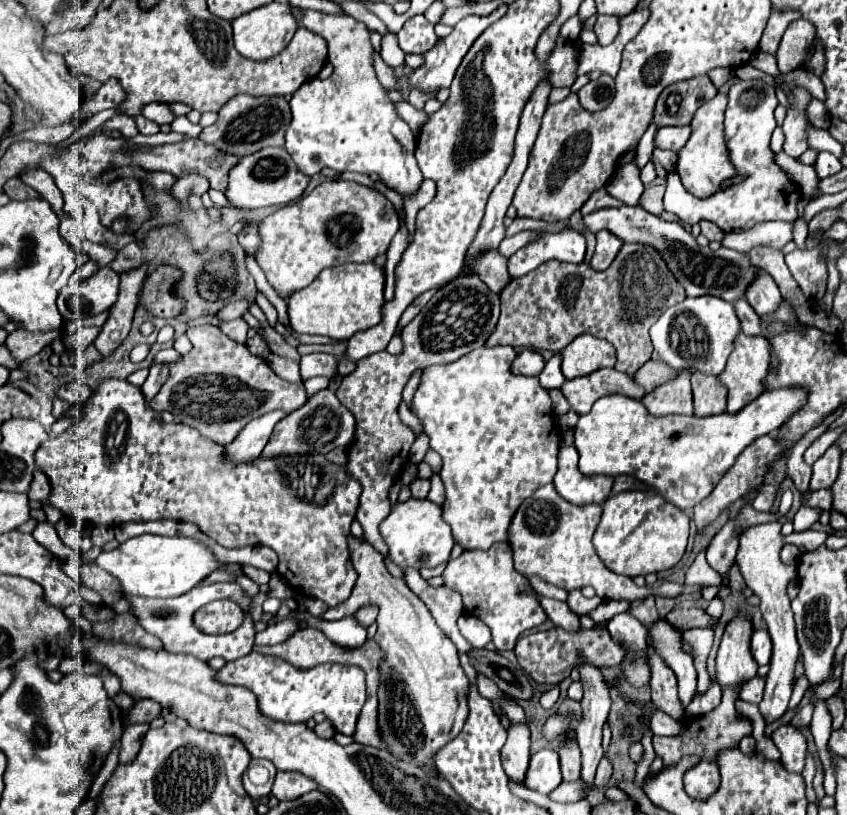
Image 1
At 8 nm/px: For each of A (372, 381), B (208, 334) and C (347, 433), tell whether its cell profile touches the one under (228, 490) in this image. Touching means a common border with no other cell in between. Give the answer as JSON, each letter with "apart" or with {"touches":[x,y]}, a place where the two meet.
{"A":{"touches":[360,489]},"B":{"touches":[200,432]},"C":{"touches":[292,454]}}

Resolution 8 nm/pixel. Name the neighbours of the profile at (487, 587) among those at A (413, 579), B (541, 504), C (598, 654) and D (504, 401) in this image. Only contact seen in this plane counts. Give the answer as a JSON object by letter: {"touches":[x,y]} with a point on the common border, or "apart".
{"A":{"touches":[458,593]},"B":{"touches":[513,563]},"C":{"touches":[520,636]},"D":{"touches":[488,548]}}

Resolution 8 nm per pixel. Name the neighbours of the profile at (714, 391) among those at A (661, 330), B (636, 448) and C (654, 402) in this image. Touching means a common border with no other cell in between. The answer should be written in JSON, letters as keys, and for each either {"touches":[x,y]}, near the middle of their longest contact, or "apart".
{"A":{"touches":[704,372]},"B":{"touches":[710,415]},"C":{"touches":[692,393]}}

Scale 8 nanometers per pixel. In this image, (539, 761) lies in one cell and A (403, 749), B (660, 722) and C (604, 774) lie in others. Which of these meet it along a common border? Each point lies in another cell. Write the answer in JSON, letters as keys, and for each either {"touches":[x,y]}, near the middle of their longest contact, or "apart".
{"A":"apart","B":"apart","C":"apart"}

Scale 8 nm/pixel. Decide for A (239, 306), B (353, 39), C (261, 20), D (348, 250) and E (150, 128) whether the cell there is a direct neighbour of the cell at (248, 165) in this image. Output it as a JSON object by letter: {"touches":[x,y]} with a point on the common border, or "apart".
{"A":"apart","B":{"touches":[295,163]},"C":"apart","D":{"touches":[292,202]},"E":"apart"}

